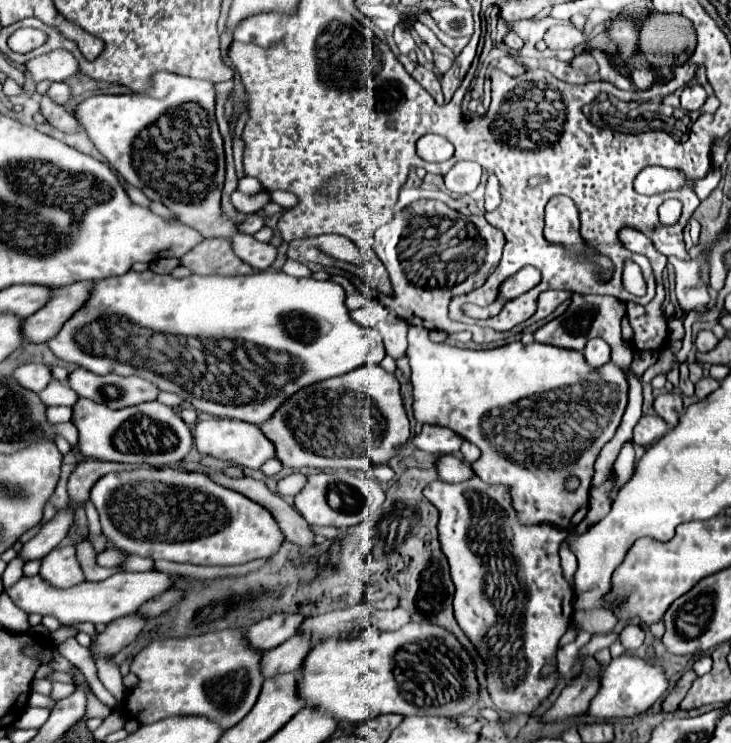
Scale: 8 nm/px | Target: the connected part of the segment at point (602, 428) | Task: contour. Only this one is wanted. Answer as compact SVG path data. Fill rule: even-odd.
M410 325L407 340L416 420L422 424L438 424L450 428L464 440L476 444L482 450L482 456L472 464L472 470L488 484L504 484L510 488L512 508L516 510L520 524L552 524L560 530L572 532L586 518L594 460L602 446L614 436L626 410L628 372L642 376L658 360L658 352L634 350L634 358L628 370L620 368L614 362L608 362L600 370L594 370L590 368L582 352L540 342L510 342L494 350L468 350L436 344L428 338L426 328L413 325ZM570 474L576 474L580 478L576 492L564 490L564 478Z

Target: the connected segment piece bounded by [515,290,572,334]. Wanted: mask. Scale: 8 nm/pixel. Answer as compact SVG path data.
M546 290L546 292L542 292L542 294L538 296L538 308L536 308L536 312L534 312L524 324L515 328L515 334L522 332L526 326L530 326L530 324L546 318L560 302L564 302L564 300L570 298L570 296L572 296L572 294L570 294L570 292L564 292L564 290Z

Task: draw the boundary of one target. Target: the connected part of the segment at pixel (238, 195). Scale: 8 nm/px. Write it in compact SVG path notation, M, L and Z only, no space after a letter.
M236 190L236 192L232 194L232 204L236 206L236 210L246 212L246 214L260 211L269 201L270 195L266 191L254 196L246 196L246 194L242 194L240 190Z

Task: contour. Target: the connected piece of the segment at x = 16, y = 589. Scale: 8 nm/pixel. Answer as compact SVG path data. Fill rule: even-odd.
M118 572L102 582L82 582L66 590L50 588L40 576L22 576L10 590L8 596L12 602L22 608L26 614L40 614L40 616L54 616L62 626L74 626L82 622L92 624L108 624L116 618L134 614L140 604L146 600L166 592L172 586L172 580L166 572Z

